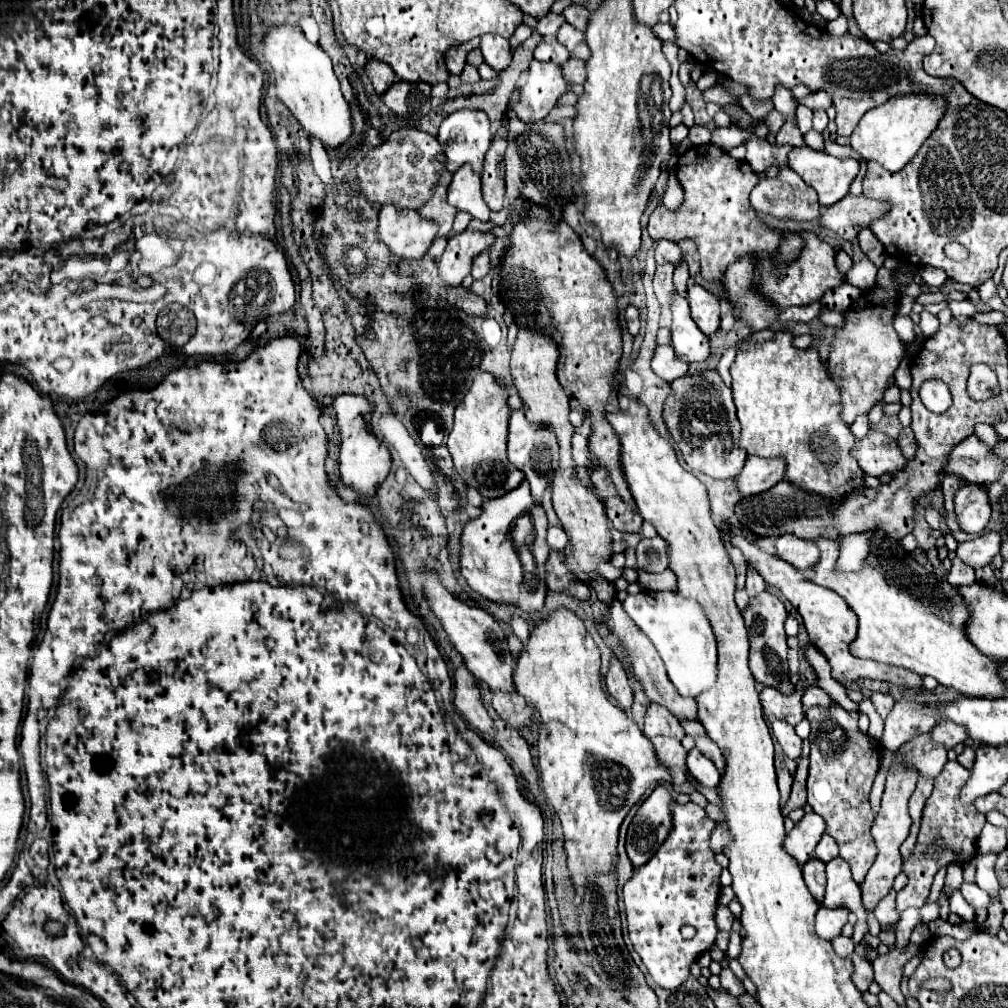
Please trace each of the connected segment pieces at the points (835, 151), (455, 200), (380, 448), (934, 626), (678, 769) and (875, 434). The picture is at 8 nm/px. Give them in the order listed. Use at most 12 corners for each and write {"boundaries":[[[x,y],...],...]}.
{"boundaries":[[[828,129],[822,132],[825,139],[824,151],[827,154],[842,158],[851,155],[861,160],[851,146],[841,146],[830,141]],[[469,165],[455,171],[449,203],[489,221],[479,175]],[[333,403],[341,427],[341,481],[369,493],[391,469],[389,449],[369,427],[375,403]],[[883,531],[857,573],[815,541],[811,581],[859,617],[851,653],[1003,697],[965,635],[957,587],[937,585]],[[655,737],[659,761],[671,769],[675,785],[689,779],[687,751],[679,739]],[[869,431],[851,453],[861,469],[893,475],[907,465],[897,441]]]}

